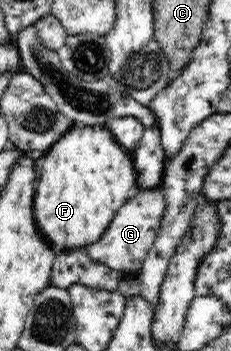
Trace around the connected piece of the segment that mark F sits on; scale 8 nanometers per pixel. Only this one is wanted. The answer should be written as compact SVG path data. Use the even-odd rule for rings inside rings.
M74 125L63 137L61 137L55 144L52 144L51 149L49 149L43 158L39 160L39 168L43 168L39 172L39 178L37 180L35 188L35 200L33 202L33 217L35 218L36 224L38 225L39 231L44 234L47 241L51 243L53 249L83 249L84 246L101 239L101 236L105 234L109 224L113 221L115 213L129 200L133 195L137 193L137 173L135 172L134 161L132 154L126 152L119 143L115 143L115 137L111 133L111 130L107 126L80 126Z

